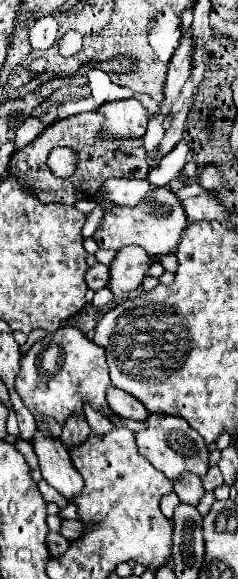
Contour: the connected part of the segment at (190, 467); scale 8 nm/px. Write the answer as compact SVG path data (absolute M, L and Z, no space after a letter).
M152 413L144 421L146 429L136 433L136 447L142 457L146 457L158 471L162 471L168 479L176 479L176 475L182 475L184 471L192 471L196 475L204 475L208 471L208 447L188 427L188 423L176 415L164 415L164 413Z

